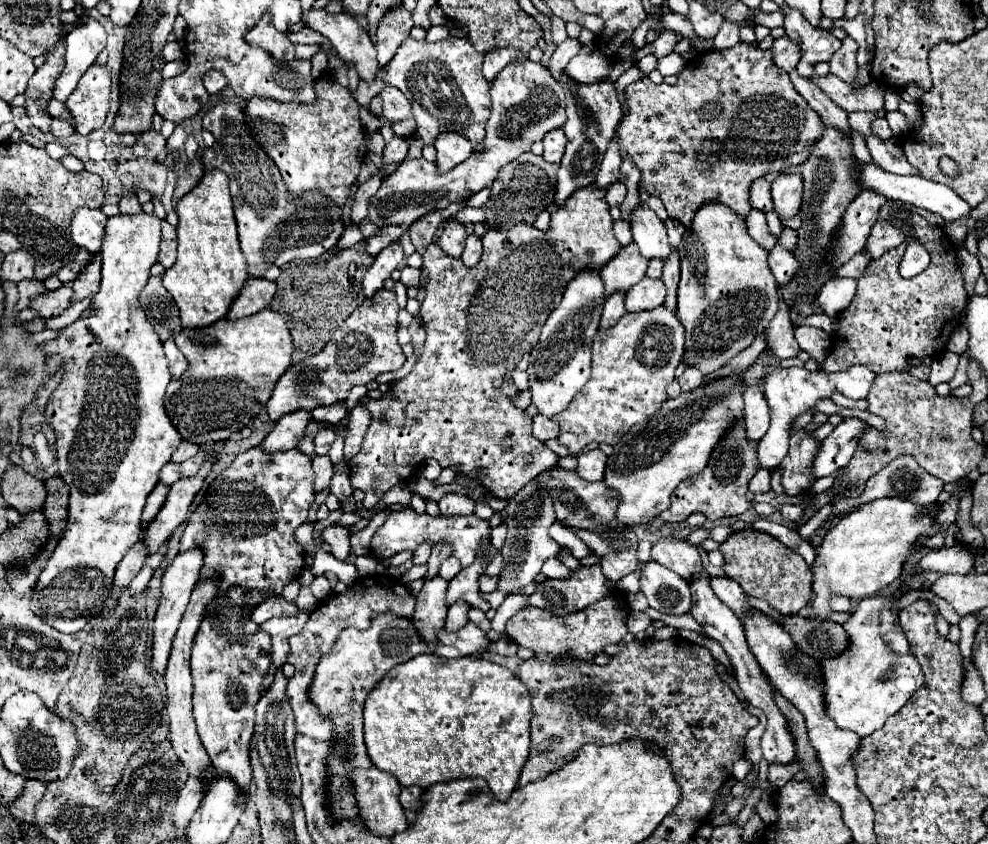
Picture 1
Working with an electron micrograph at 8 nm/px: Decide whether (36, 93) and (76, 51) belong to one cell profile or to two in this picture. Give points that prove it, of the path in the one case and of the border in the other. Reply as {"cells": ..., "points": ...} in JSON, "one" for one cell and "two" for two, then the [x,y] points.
{"cells":"two","points":[[52,99],[55,82],[66,64],[66,44],[63,40]]}

